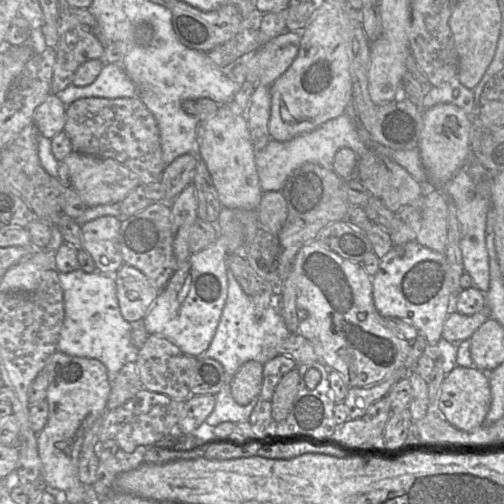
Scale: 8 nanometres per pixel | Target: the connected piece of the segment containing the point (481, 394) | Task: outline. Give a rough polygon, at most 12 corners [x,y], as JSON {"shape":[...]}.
{"shape":[[456,366],[434,409],[457,429],[484,424],[491,400],[487,372]]}

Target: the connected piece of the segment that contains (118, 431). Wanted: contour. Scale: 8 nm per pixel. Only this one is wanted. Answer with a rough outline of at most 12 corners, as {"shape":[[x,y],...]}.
{"shape":[[142,389],[105,411],[99,441],[133,452],[176,430],[186,400]]}

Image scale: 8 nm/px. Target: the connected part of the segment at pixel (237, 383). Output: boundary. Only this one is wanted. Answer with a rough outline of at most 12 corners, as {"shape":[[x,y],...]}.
{"shape":[[244,363],[231,380],[240,405],[257,399],[263,364]]}

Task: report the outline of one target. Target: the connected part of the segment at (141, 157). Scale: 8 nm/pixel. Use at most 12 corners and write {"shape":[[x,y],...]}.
{"shape":[[137,96],[78,99],[74,152],[114,159],[141,184],[166,168],[157,121]]}

